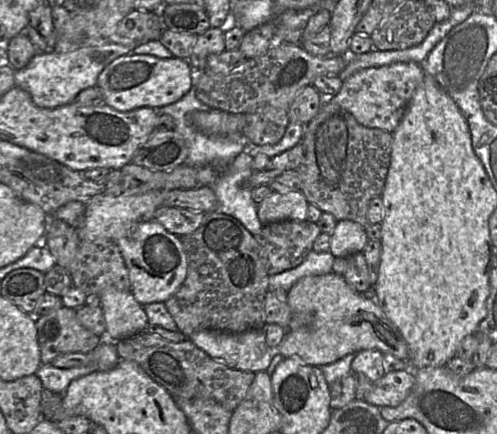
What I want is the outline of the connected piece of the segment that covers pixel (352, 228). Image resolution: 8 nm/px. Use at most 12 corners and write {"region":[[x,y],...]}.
{"region":[[338,221],[330,234],[330,252],[348,257],[362,252],[365,229]]}

